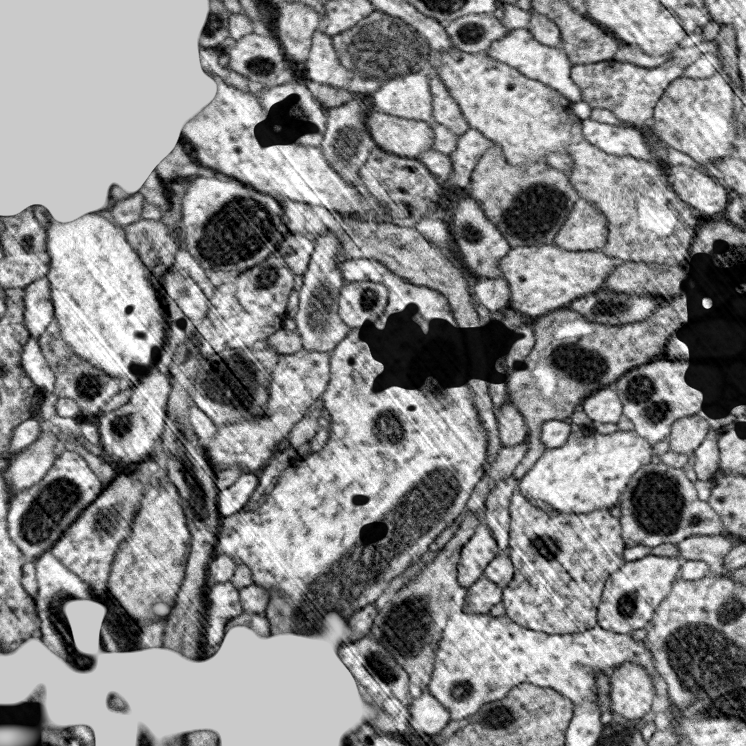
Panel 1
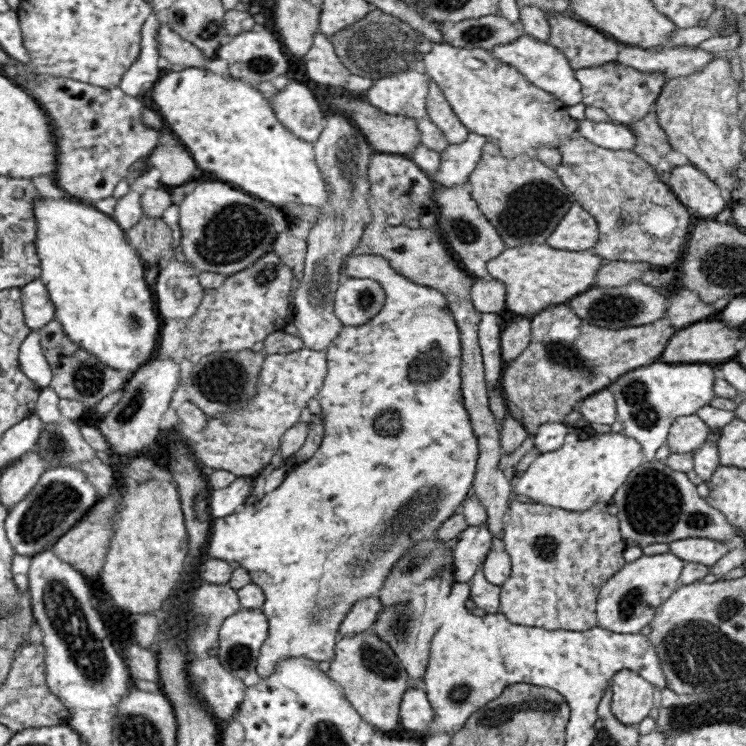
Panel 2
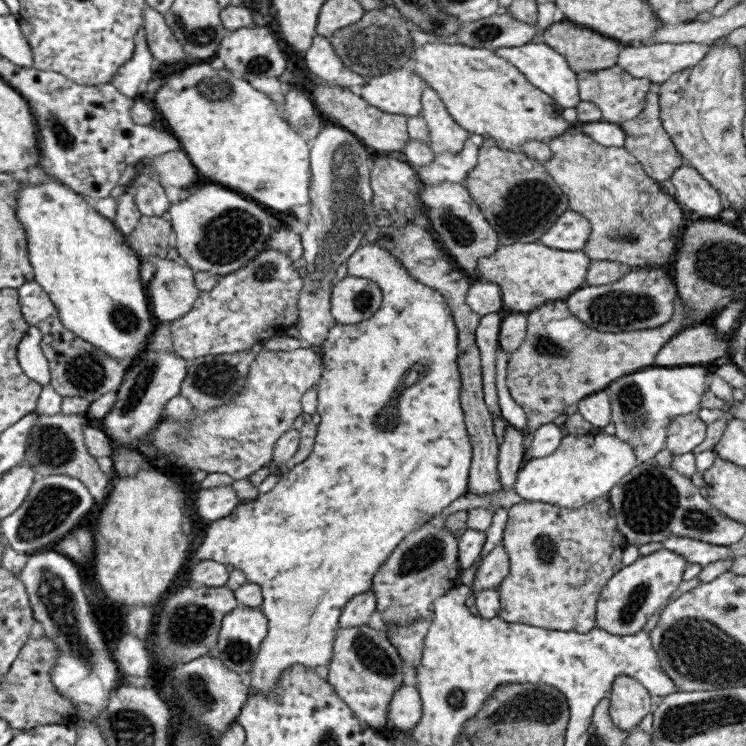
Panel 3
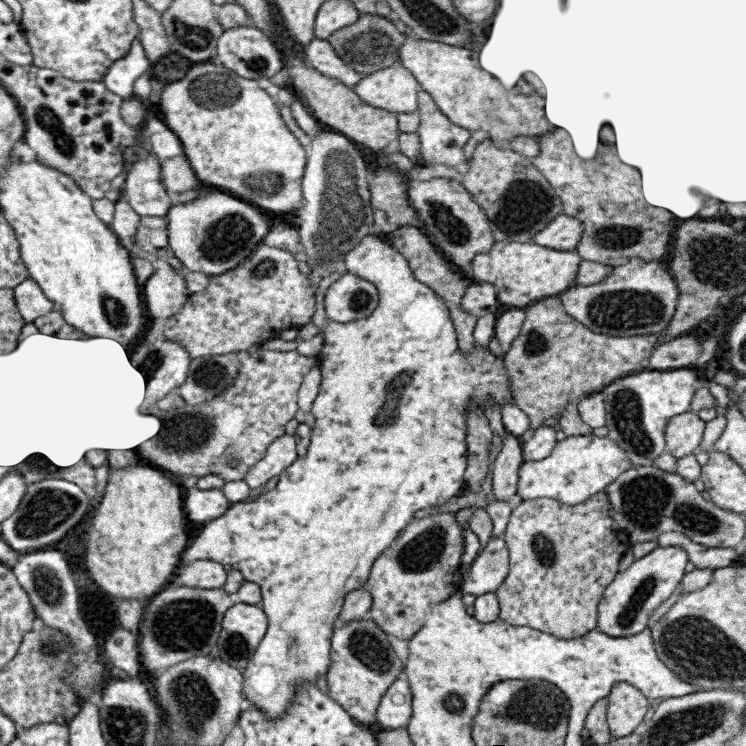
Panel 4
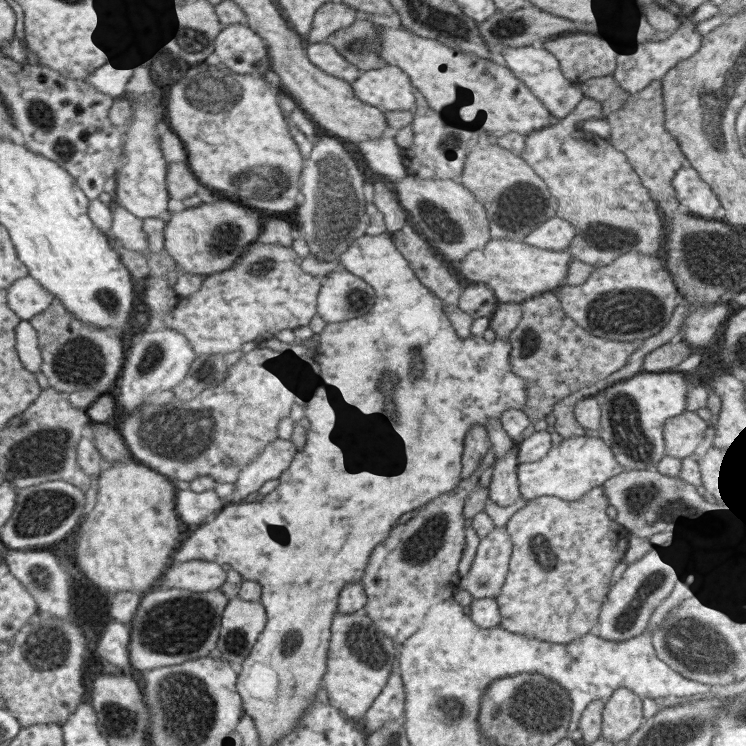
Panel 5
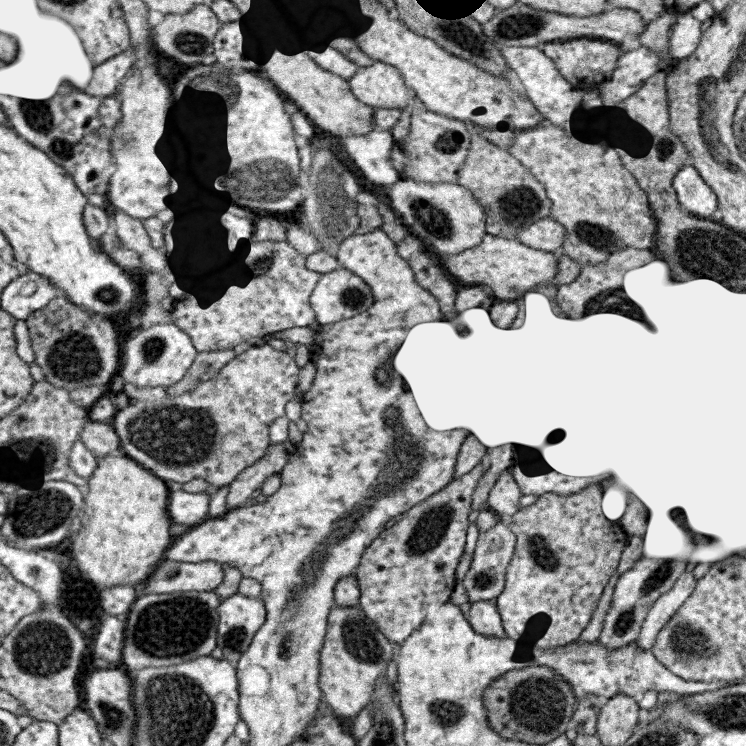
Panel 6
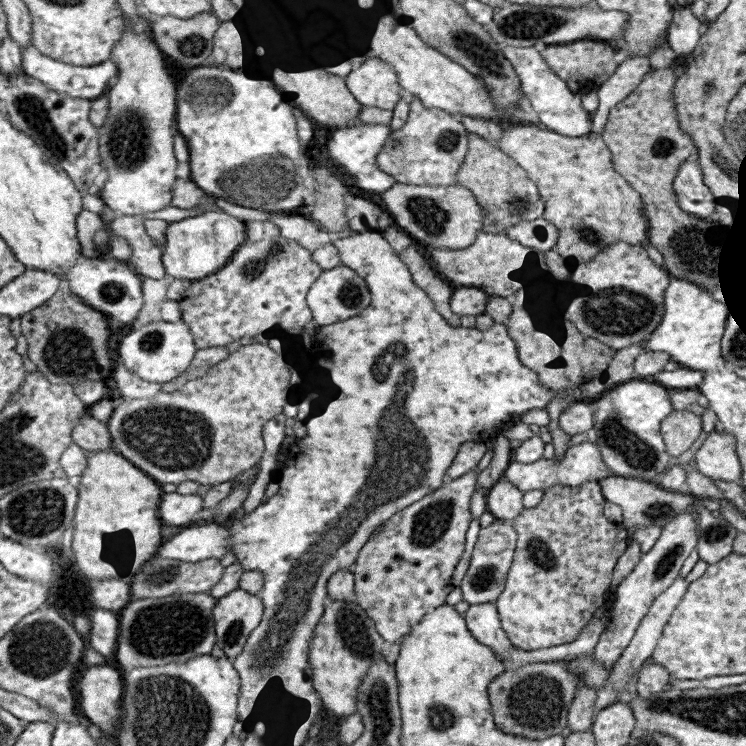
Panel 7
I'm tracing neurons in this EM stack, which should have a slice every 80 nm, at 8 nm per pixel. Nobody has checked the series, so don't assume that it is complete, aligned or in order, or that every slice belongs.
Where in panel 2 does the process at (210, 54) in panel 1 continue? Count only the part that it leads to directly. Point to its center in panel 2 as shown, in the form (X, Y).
(173, 47)

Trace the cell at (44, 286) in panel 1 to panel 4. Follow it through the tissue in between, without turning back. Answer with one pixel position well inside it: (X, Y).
(33, 302)

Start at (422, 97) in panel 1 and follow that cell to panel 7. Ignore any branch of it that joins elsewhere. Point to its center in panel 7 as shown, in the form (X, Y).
(375, 84)

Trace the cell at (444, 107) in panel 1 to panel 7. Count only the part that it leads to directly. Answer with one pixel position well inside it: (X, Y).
(427, 151)

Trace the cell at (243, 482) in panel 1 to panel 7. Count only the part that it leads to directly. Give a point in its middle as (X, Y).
(176, 510)

